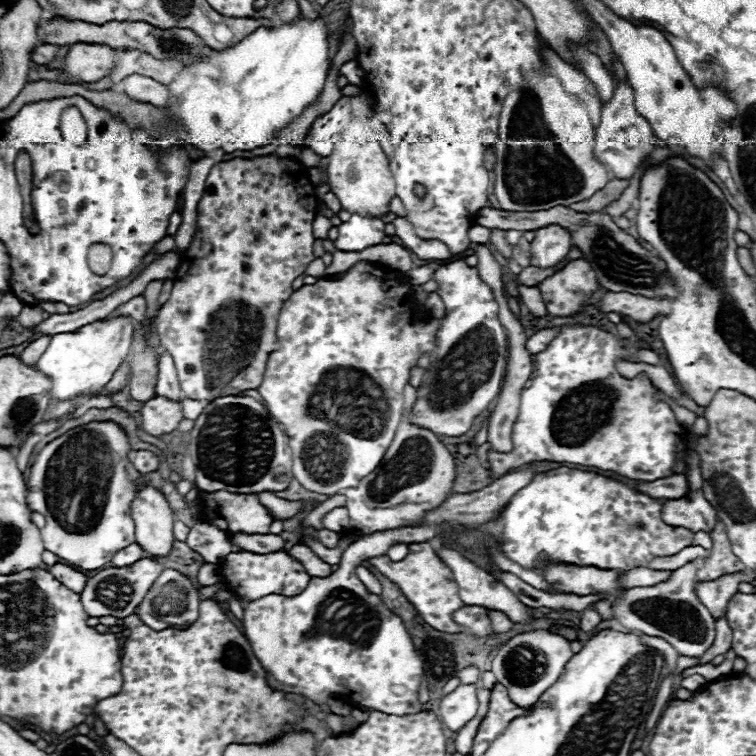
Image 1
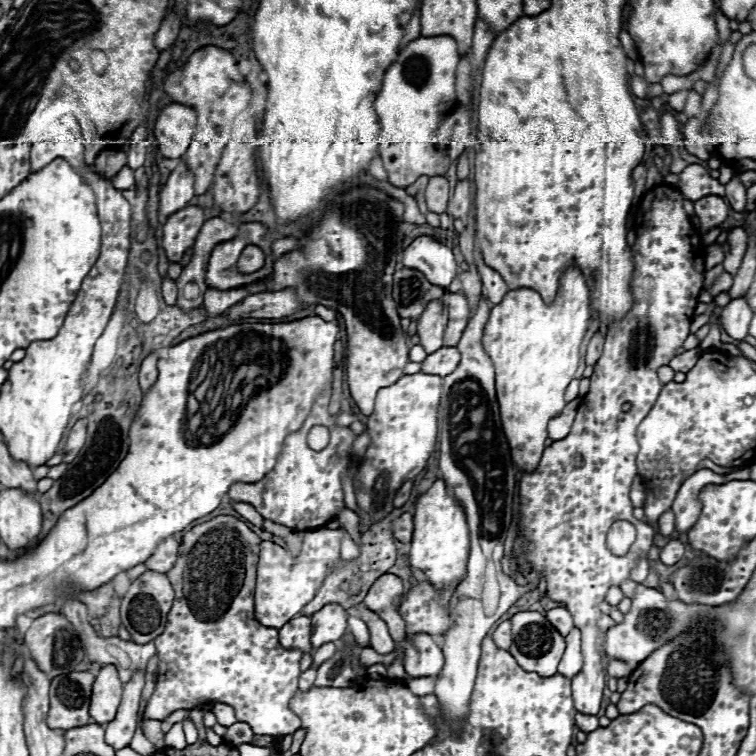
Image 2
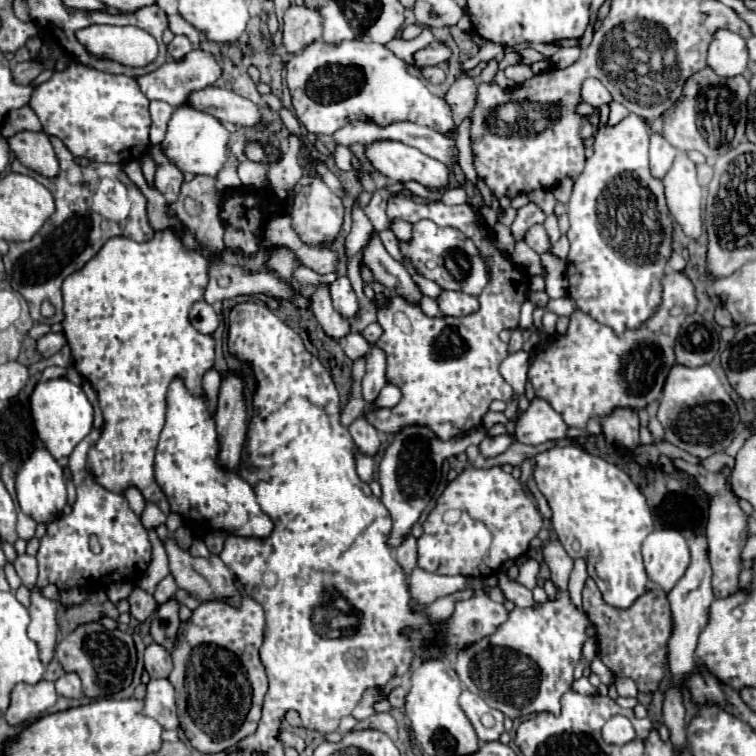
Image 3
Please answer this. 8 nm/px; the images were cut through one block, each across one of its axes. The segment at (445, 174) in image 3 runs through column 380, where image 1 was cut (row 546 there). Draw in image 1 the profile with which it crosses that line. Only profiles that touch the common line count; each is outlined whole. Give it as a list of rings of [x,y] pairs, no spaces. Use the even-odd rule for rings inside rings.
[[[146,486],[132,502],[136,542],[154,560],[168,556],[174,544],[174,512],[168,500],[154,486]]]

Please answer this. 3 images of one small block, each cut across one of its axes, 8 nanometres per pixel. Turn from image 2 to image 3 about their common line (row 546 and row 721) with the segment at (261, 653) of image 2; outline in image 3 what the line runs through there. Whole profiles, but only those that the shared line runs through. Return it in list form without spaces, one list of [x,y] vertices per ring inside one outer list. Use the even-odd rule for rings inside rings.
[[[248,596],[242,598],[240,608],[230,608],[222,602],[208,602],[194,610],[188,622],[182,622],[178,632],[178,642],[172,650],[174,670],[170,672],[168,680],[176,690],[176,708],[180,718],[180,728],[184,730],[190,744],[202,754],[216,754],[224,752],[230,746],[238,744],[242,738],[250,736],[262,712],[262,702],[268,690],[266,670],[262,668],[258,648],[262,644],[264,632],[264,612],[262,606]]]

